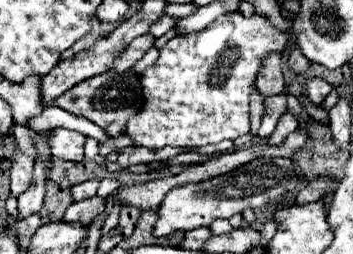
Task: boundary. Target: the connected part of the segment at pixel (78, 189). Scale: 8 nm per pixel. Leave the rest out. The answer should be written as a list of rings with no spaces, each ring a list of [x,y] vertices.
[[[87,180],[87,182],[81,182],[81,184],[73,186],[71,188],[71,194],[79,202],[79,200],[85,200],[85,198],[97,196],[97,188],[99,188],[99,182],[97,180]]]

